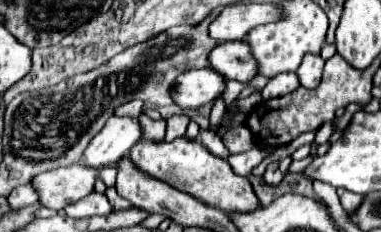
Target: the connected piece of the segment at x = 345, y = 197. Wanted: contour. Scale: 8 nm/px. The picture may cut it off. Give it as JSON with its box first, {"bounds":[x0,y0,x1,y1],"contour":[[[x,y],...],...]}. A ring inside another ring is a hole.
{"bounds":[337,188,365,216],"contour":[[[337,188],[337,194],[339,194],[339,200],[341,200],[343,210],[345,210],[349,216],[357,212],[357,208],[361,206],[361,202],[363,202],[363,198],[365,198],[365,196],[361,196],[361,194],[353,194],[353,192],[341,190],[341,188]]]}

